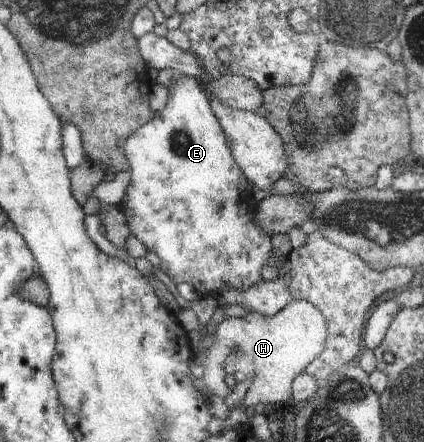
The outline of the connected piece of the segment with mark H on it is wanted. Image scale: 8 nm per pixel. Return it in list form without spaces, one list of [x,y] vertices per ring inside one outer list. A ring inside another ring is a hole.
[[[293,298],[281,312],[270,317],[253,310],[248,310],[246,317],[228,316],[217,326],[217,330],[213,330],[213,344],[206,353],[208,360],[204,381],[209,394],[222,399],[226,396],[234,398],[238,394],[245,407],[257,406],[261,402],[271,408],[276,407],[278,402],[287,402],[291,398],[291,382],[323,352],[328,333],[325,315],[314,303],[305,299]]]

